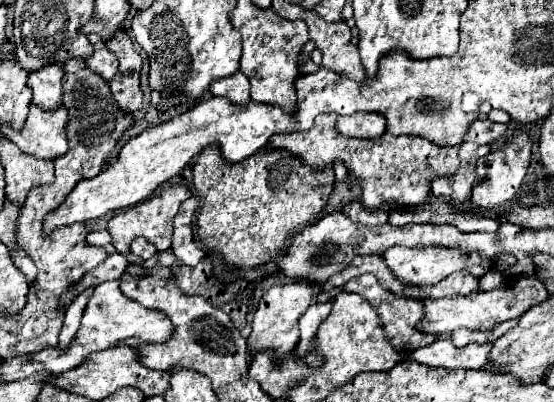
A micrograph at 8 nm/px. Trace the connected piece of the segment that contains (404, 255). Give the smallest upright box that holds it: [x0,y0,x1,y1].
[383,246,491,286]

